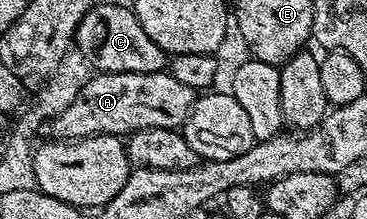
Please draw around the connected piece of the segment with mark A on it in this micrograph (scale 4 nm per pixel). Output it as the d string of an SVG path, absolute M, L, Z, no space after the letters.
M168 71L160 73L103 73L94 72L84 87L75 95L75 103L61 112L60 117L52 118L52 136L57 139L78 137L104 137L106 135L132 135L142 129L180 130L197 102L198 94L191 87L179 83Z

